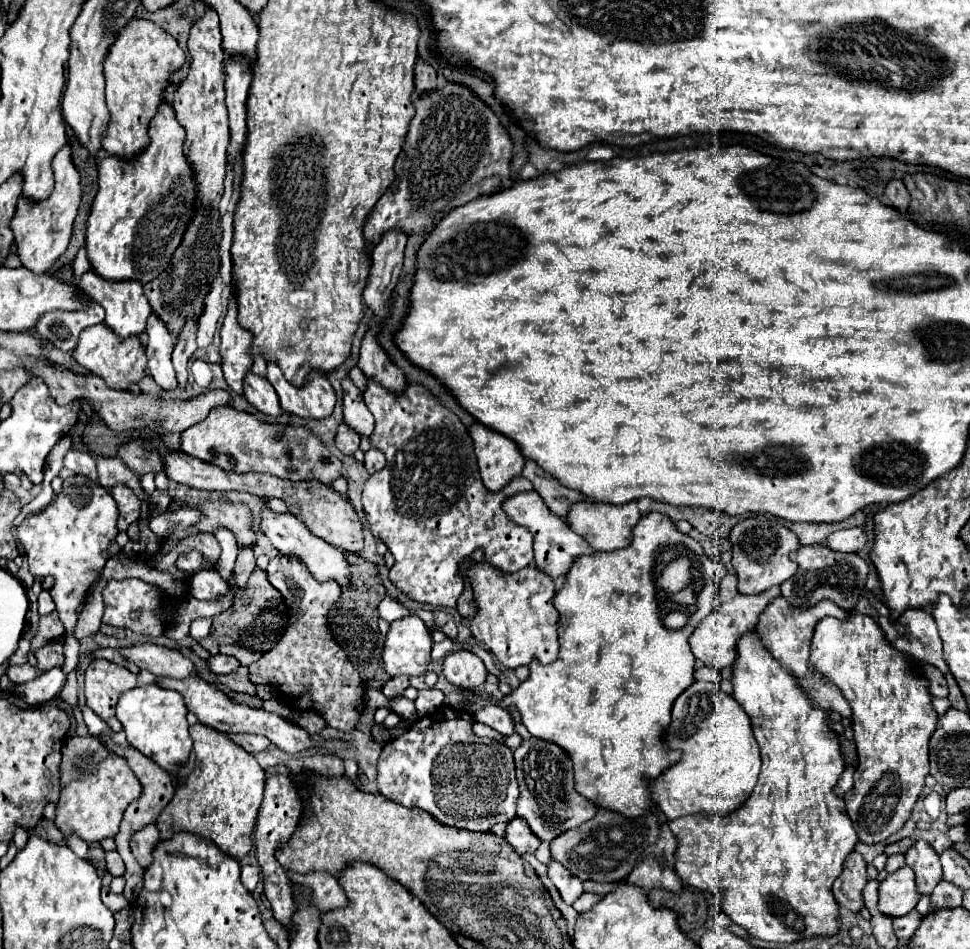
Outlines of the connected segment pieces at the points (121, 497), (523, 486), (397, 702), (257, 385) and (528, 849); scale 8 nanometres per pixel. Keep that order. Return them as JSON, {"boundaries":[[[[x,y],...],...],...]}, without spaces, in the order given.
{"boundaries":[[[[117,484],[113,490],[111,490],[111,496],[117,504],[117,510],[119,510],[119,520],[117,520],[117,528],[121,532],[125,532],[137,518],[139,518],[139,510],[141,510],[141,500],[135,498],[133,490],[129,490],[127,486],[123,484]]],[[[369,382],[367,390],[363,392],[363,400],[375,418],[371,446],[381,450],[387,458],[387,466],[369,476],[361,492],[365,524],[371,534],[385,542],[389,552],[395,556],[395,566],[389,570],[389,580],[399,588],[399,592],[421,604],[455,608],[463,590],[463,576],[459,568],[477,548],[483,548],[485,562],[493,564],[493,568],[501,570],[503,574],[515,574],[517,570],[533,564],[531,532],[511,522],[501,508],[505,498],[533,490],[533,484],[527,478],[515,478],[495,494],[485,490],[477,472],[477,458],[473,454],[473,440],[469,432],[453,412],[443,408],[425,388],[417,384],[407,384],[403,394],[395,396],[377,382]]],[[[393,698],[393,712],[399,714],[405,720],[411,720],[417,712],[415,712],[415,704],[407,698]]],[[[249,372],[245,376],[245,398],[249,404],[253,404],[265,416],[277,418],[283,412],[279,406],[279,398],[273,392],[273,386],[267,382],[267,378],[255,376],[253,372]]],[[[515,818],[513,822],[507,824],[507,832],[505,832],[505,840],[513,846],[513,850],[517,850],[517,854],[525,856],[525,854],[533,854],[539,848],[539,838],[535,838],[535,834],[529,830],[529,826],[525,824],[525,820]]]]}

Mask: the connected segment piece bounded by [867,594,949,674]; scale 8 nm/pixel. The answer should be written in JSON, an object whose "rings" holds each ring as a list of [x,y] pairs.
{"rings":[[[867,594],[869,602],[877,608],[879,612],[879,626],[885,632],[885,638],[903,654],[913,656],[915,660],[933,664],[935,668],[939,668],[943,674],[949,672],[945,660],[943,660],[943,646],[941,646],[941,638],[935,626],[935,620],[929,612],[925,610],[907,610],[901,618],[899,624],[907,626],[909,634],[899,636],[899,632],[895,630],[893,620],[889,618],[889,610],[885,608],[885,604],[877,602],[871,594]]]}

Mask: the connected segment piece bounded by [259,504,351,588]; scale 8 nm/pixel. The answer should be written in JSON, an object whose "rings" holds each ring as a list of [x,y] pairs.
{"rings":[[[265,504],[265,506],[263,506],[263,520],[261,520],[261,524],[259,524],[259,530],[271,540],[271,544],[273,544],[281,554],[299,558],[299,562],[307,566],[307,570],[313,574],[313,578],[315,578],[317,582],[329,582],[329,580],[333,580],[333,582],[337,582],[341,588],[349,588],[349,586],[351,586],[351,570],[349,570],[347,560],[345,560],[345,554],[343,554],[341,550],[329,546],[329,544],[323,542],[321,538],[313,536],[313,534],[309,532],[309,528],[307,528],[301,520],[297,520],[293,514],[287,514],[287,512],[285,512],[285,514],[279,514],[279,516],[277,516],[277,514],[273,514],[273,512],[269,510],[269,506]]]}

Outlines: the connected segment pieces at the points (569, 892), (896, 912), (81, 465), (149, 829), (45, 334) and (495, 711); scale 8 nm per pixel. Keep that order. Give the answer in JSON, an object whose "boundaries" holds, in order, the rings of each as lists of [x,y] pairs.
{"boundaries":[[[[555,860],[549,864],[549,878],[555,884],[555,888],[559,890],[561,898],[565,900],[565,904],[569,904],[569,906],[585,892],[581,880],[577,880],[565,866],[561,866]]],[[[903,866],[891,874],[879,884],[879,912],[891,918],[899,918],[909,914],[919,902],[917,886],[915,886],[915,874],[909,866]]],[[[71,448],[65,456],[65,468],[73,470],[77,474],[83,474],[83,476],[91,478],[93,482],[97,482],[97,466],[95,466],[93,456],[87,450]]],[[[155,824],[145,826],[143,830],[135,832],[131,838],[131,852],[143,868],[149,868],[153,862],[153,848],[159,842],[159,830]]],[[[91,302],[91,306],[85,306],[85,310],[77,310],[77,312],[57,310],[57,312],[41,314],[41,318],[37,318],[35,334],[41,340],[51,342],[55,348],[69,352],[77,346],[81,330],[101,324],[103,318],[105,318],[105,310],[97,302]]],[[[487,704],[487,706],[483,706],[481,710],[477,710],[477,712],[473,714],[473,718],[475,718],[475,722],[481,722],[481,724],[493,728],[493,730],[499,732],[501,736],[511,736],[511,734],[515,732],[515,730],[513,730],[513,720],[511,720],[511,716],[507,714],[505,708],[497,706],[497,704]]]]}

